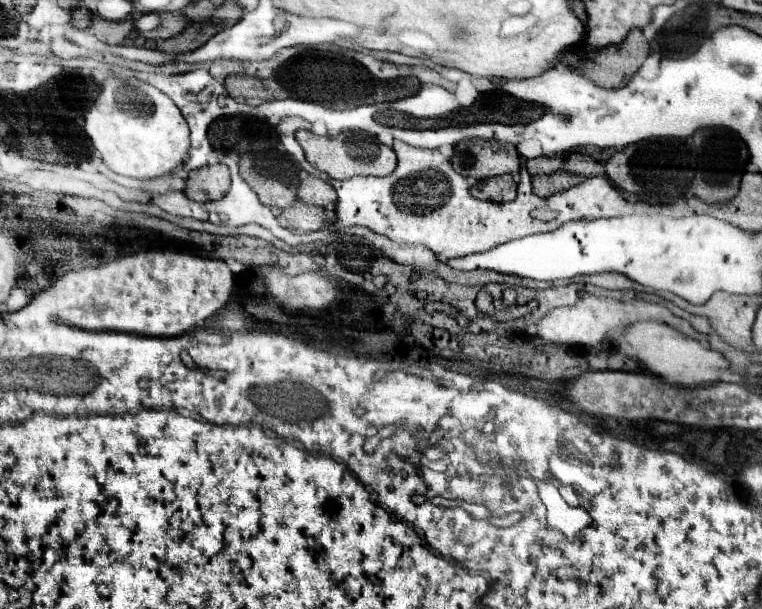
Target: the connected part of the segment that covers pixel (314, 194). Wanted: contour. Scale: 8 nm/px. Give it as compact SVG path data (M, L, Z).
M308 176L298 186L298 198L302 202L312 204L312 206L326 208L330 204L336 204L336 190L328 182L324 182L322 178Z

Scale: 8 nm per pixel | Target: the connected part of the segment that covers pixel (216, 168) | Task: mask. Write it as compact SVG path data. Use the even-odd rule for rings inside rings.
M224 164L204 166L190 172L184 194L194 202L220 200L230 190L230 172Z

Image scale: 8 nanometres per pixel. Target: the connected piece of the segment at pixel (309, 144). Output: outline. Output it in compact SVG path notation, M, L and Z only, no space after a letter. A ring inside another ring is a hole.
M298 130L296 140L304 148L306 160L314 168L326 172L334 180L348 180L352 176L388 176L396 168L394 150L384 146L384 144L378 144L378 142L354 144L350 140L344 140L344 136L334 136L334 138L332 136L314 136L308 130Z

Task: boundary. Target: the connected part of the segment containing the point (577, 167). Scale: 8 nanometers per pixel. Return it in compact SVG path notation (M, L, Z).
M572 152L566 156L564 160L564 170L566 172L572 172L572 174L580 174L584 178L590 178L590 176L604 176L604 166L598 164L596 160L592 160L590 156L584 156L584 154L578 154L578 152Z

